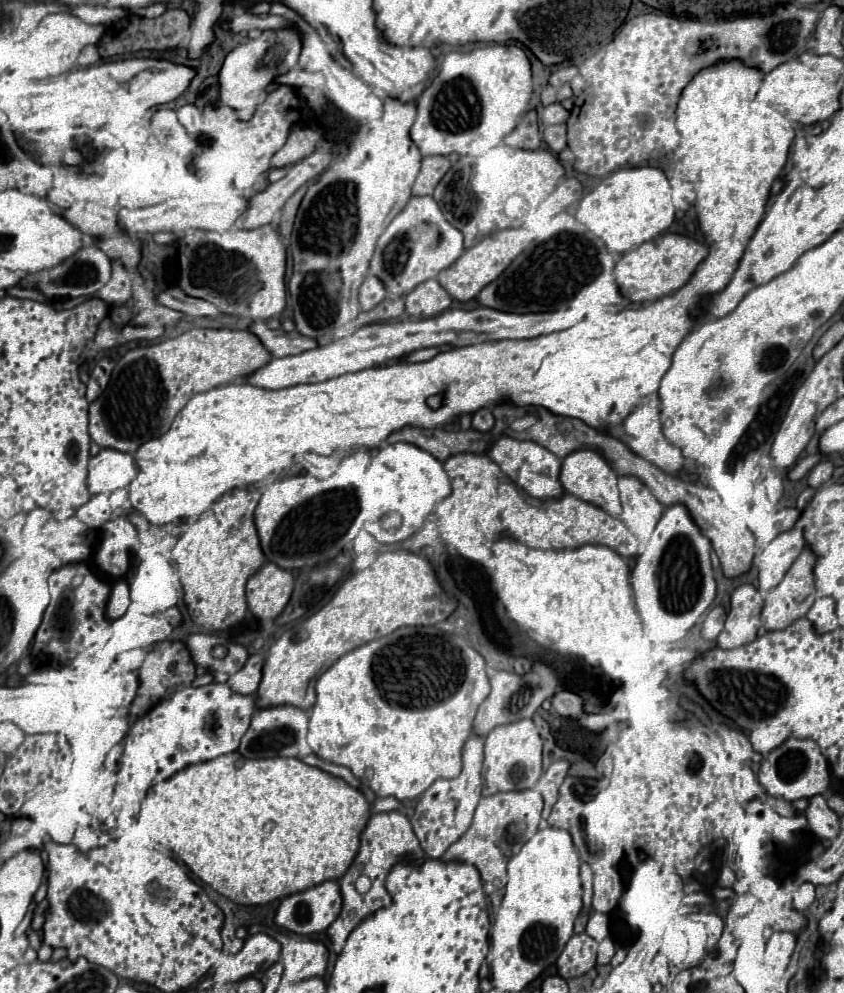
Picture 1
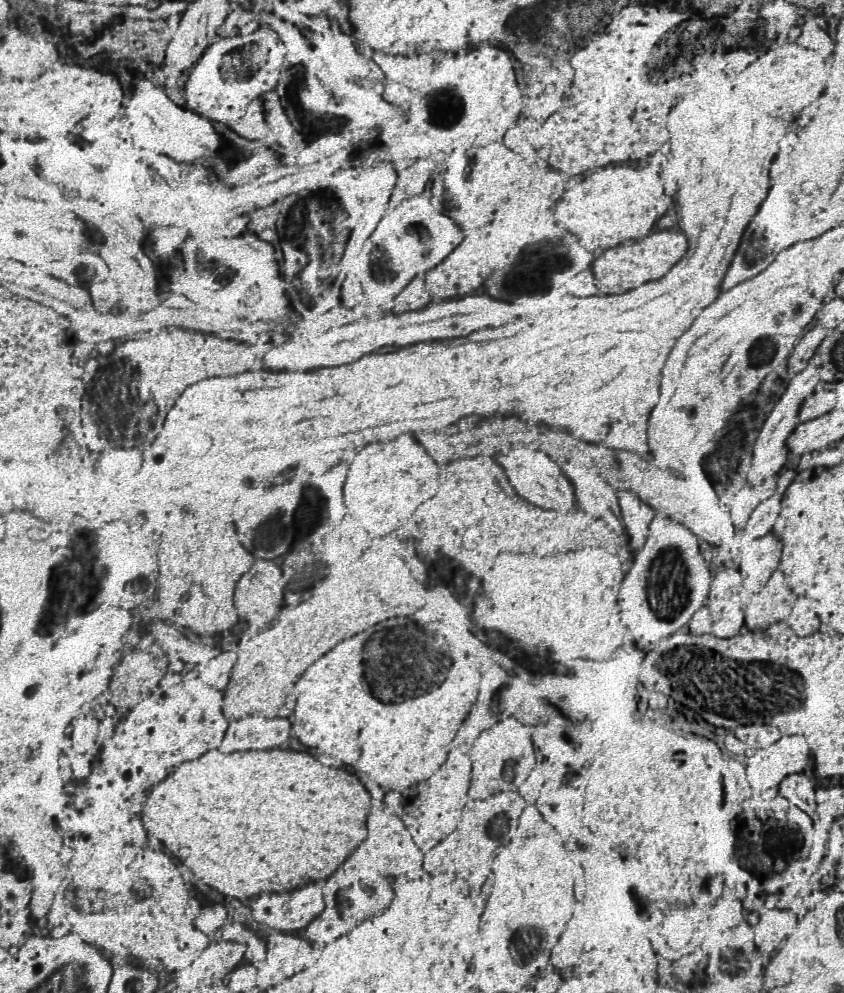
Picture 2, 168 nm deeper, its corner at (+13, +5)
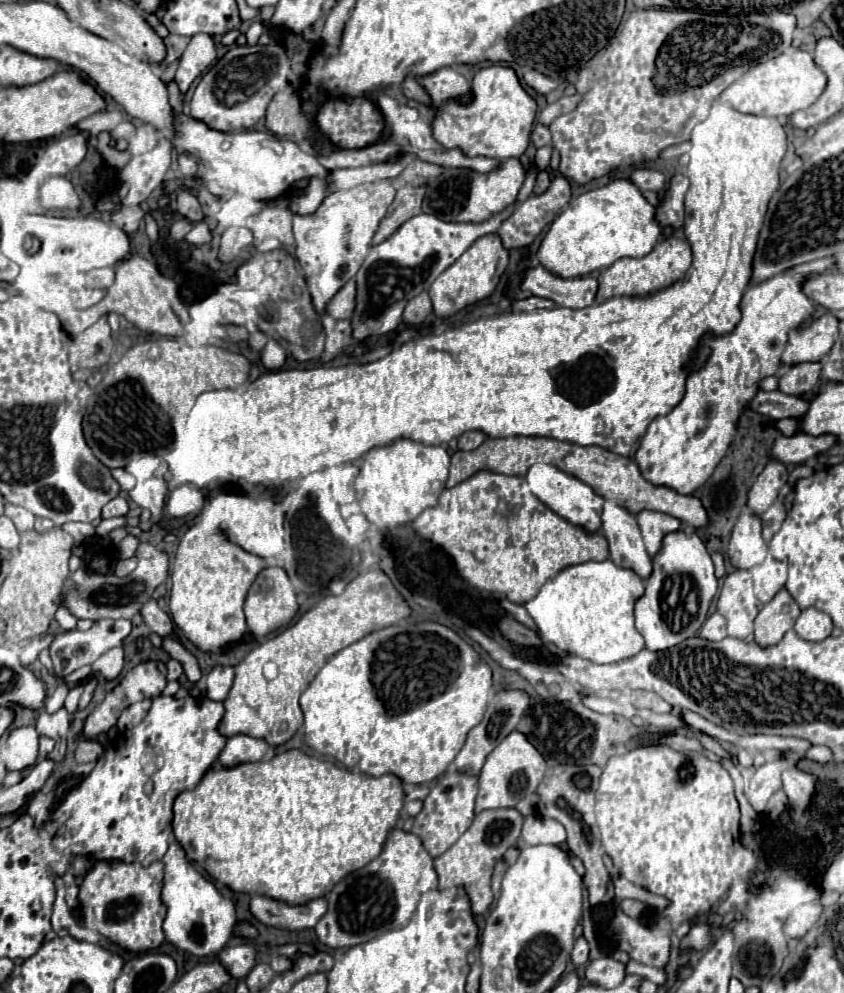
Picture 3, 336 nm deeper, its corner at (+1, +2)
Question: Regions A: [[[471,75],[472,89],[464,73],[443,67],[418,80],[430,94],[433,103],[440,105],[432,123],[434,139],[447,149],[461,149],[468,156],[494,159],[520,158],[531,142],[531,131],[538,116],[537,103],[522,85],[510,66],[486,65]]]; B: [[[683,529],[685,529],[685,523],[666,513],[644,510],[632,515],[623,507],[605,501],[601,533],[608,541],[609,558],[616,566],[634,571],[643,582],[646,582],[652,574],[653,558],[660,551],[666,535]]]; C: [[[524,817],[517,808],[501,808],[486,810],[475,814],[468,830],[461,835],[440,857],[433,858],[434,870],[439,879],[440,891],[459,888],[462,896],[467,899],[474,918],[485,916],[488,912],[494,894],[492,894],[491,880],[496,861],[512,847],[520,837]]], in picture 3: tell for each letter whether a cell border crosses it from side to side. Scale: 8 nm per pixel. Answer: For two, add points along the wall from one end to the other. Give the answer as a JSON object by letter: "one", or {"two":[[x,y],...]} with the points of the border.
{"A":{"two":[[472,89],[471,99],[466,103],[449,99],[440,105]]},"B":{"two":[[635,515],[645,548],[653,557]]},"C":"one"}

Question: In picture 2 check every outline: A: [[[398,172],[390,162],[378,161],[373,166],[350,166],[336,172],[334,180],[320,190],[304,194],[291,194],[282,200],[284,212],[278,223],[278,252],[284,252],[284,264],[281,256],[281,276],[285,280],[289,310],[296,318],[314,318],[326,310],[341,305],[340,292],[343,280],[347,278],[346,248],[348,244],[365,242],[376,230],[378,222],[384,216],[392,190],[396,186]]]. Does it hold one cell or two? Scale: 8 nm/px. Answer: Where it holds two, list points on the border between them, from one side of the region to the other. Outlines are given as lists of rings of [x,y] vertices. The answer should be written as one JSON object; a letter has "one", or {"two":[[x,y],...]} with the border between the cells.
{"A":"one"}

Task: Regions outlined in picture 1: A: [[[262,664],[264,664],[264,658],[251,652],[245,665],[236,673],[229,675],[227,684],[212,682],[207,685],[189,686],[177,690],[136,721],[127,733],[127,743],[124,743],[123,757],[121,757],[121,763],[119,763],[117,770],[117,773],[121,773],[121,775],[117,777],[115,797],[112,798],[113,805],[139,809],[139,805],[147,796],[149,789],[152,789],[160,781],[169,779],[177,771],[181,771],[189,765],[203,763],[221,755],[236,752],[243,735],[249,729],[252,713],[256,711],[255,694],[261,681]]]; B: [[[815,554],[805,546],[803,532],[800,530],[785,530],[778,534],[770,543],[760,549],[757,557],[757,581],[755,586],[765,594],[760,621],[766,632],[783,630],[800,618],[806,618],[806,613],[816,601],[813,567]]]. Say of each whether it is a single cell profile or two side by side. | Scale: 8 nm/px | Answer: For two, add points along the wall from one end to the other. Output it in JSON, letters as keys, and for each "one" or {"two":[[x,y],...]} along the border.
{"A":{"two":[[226,684],[241,694],[254,695]]},"B":{"two":[[806,546],[800,551],[781,580],[764,593]]}}

